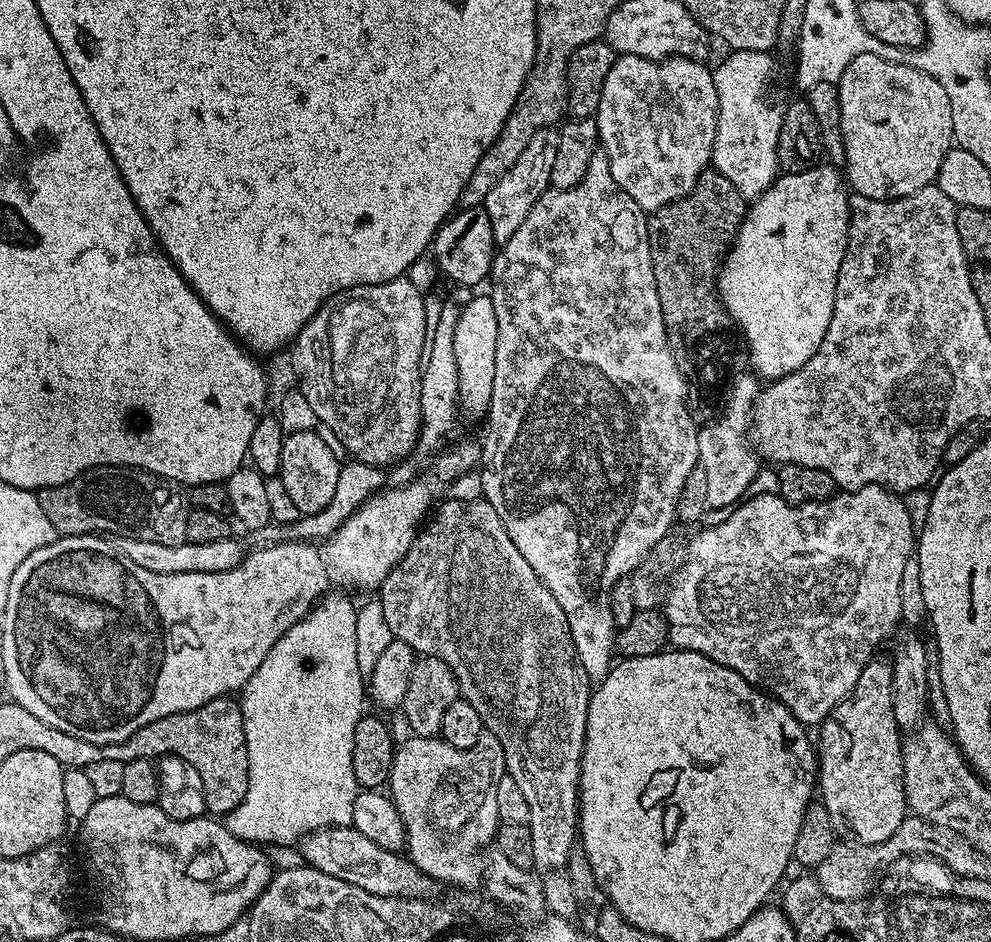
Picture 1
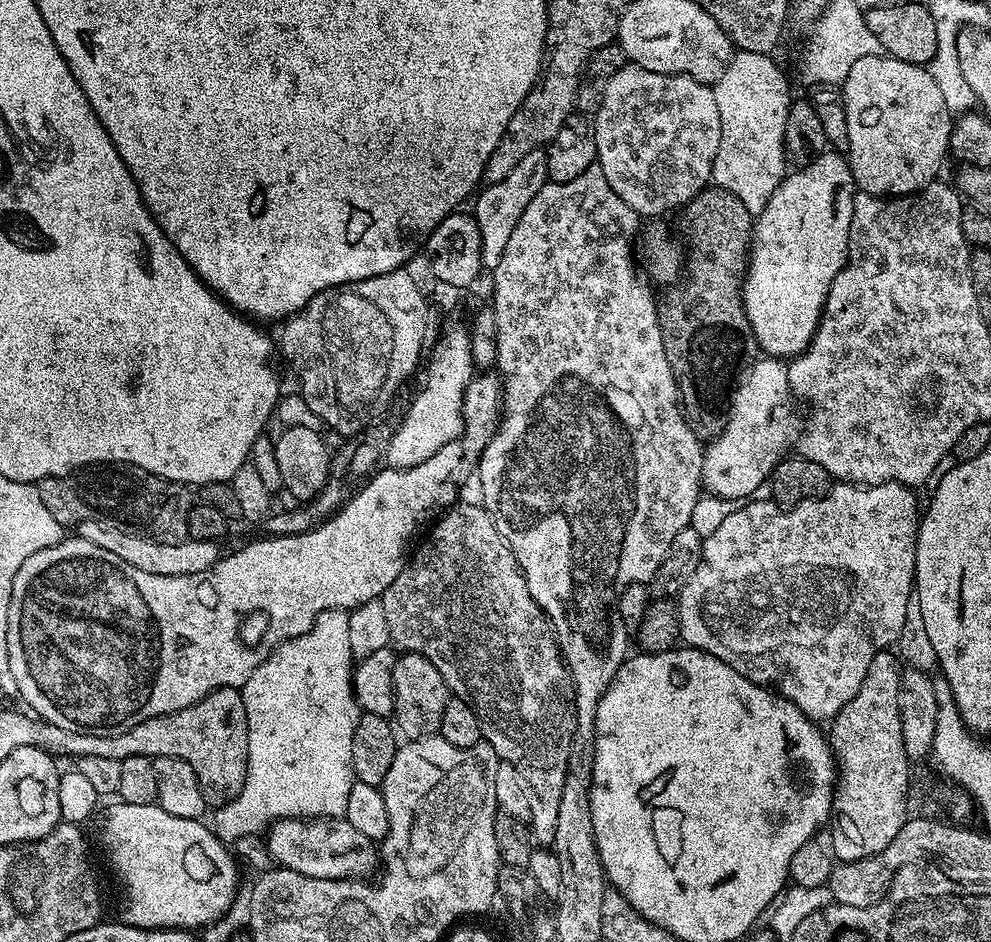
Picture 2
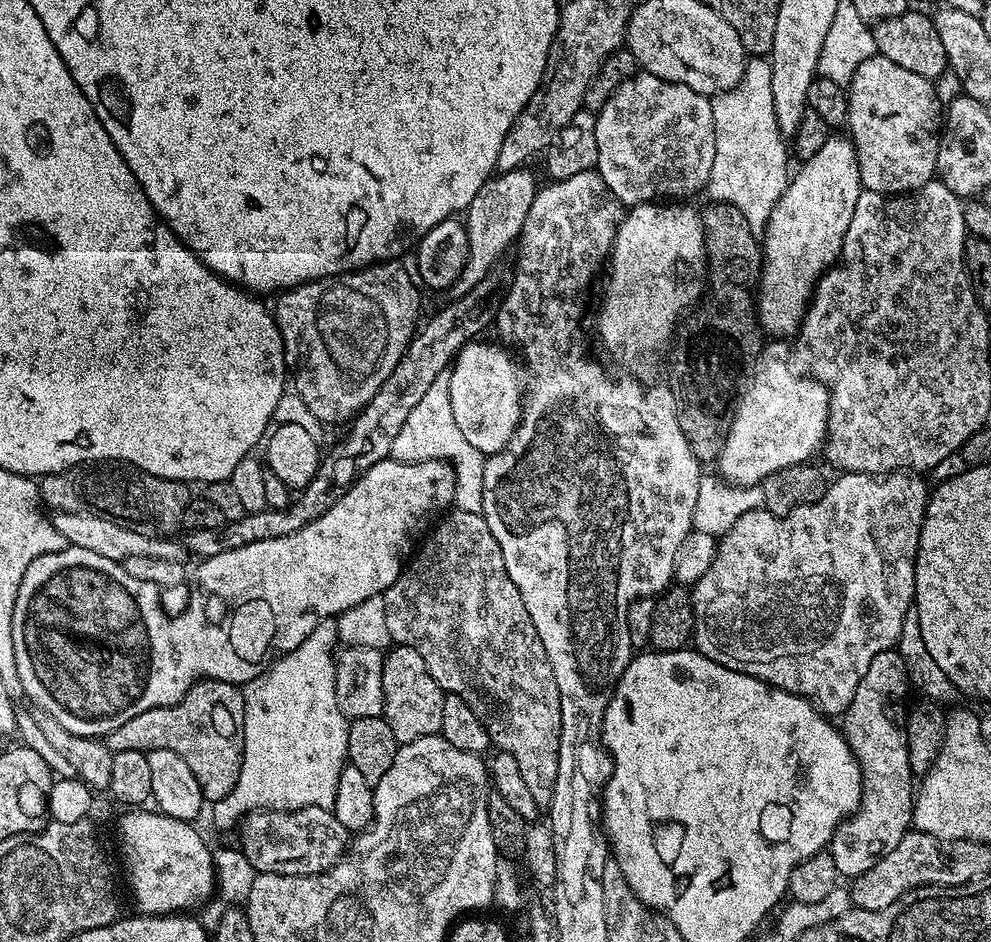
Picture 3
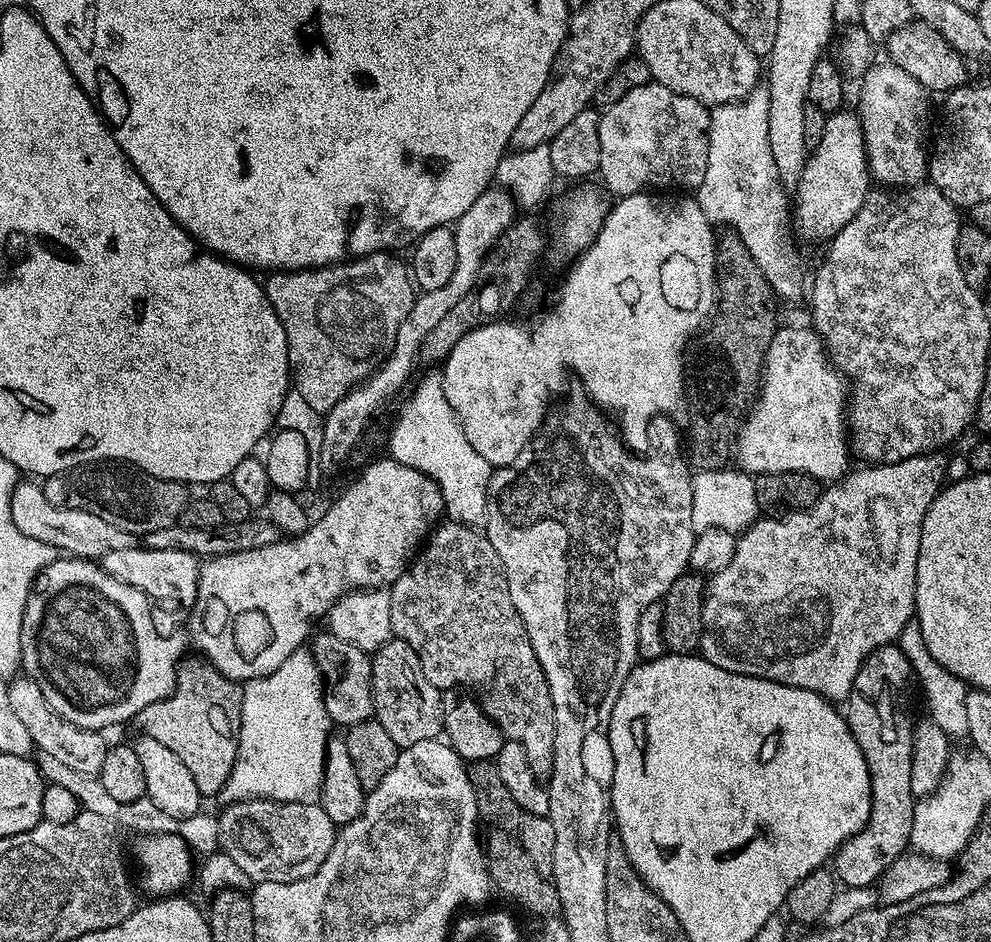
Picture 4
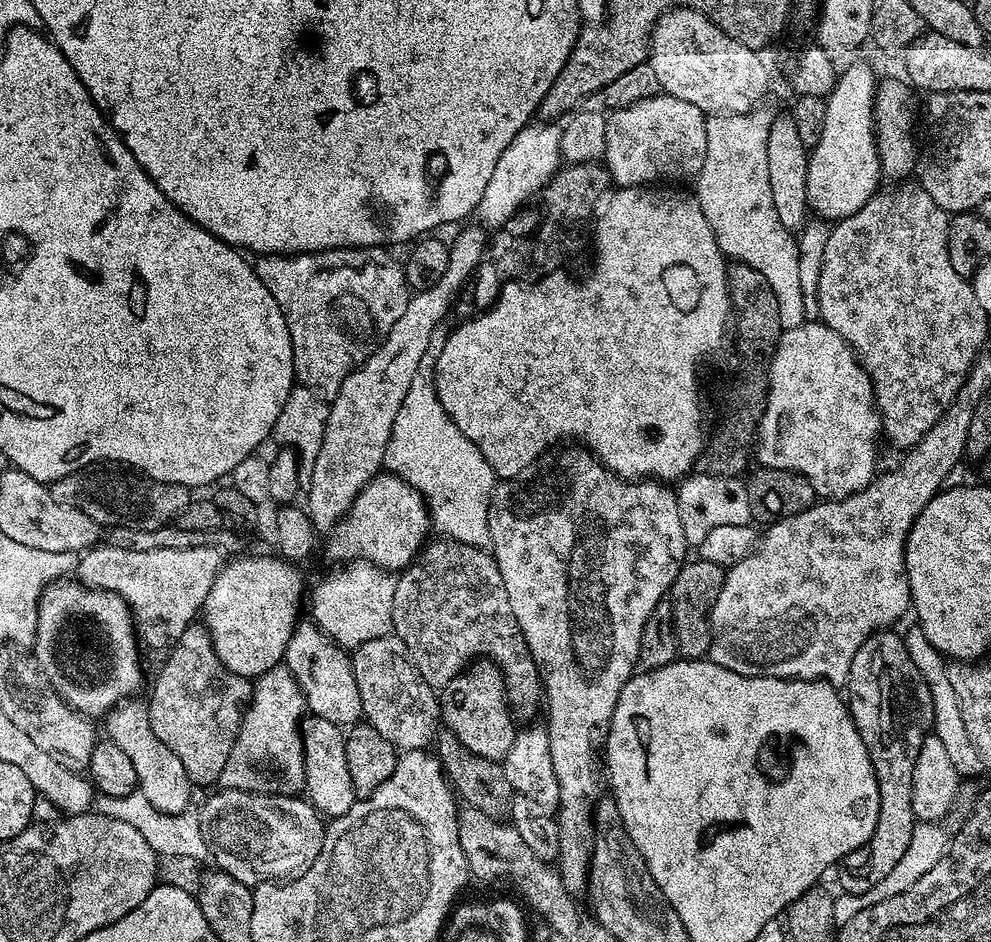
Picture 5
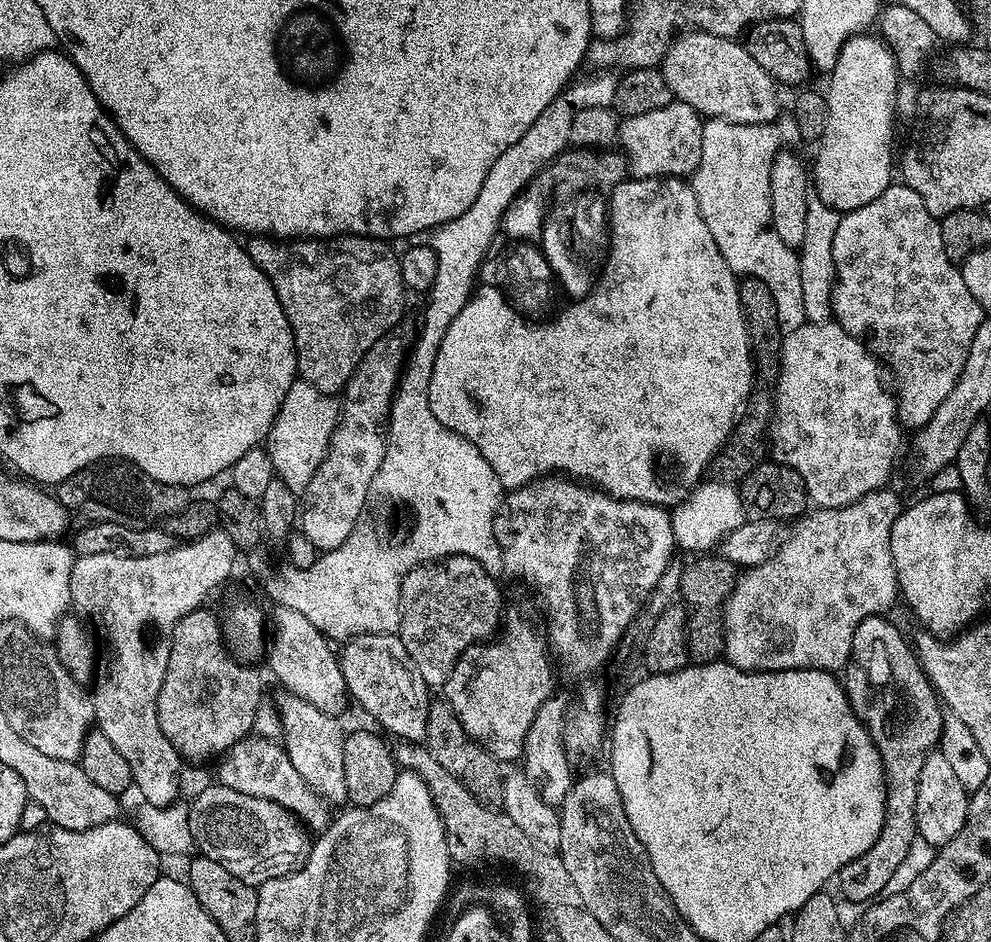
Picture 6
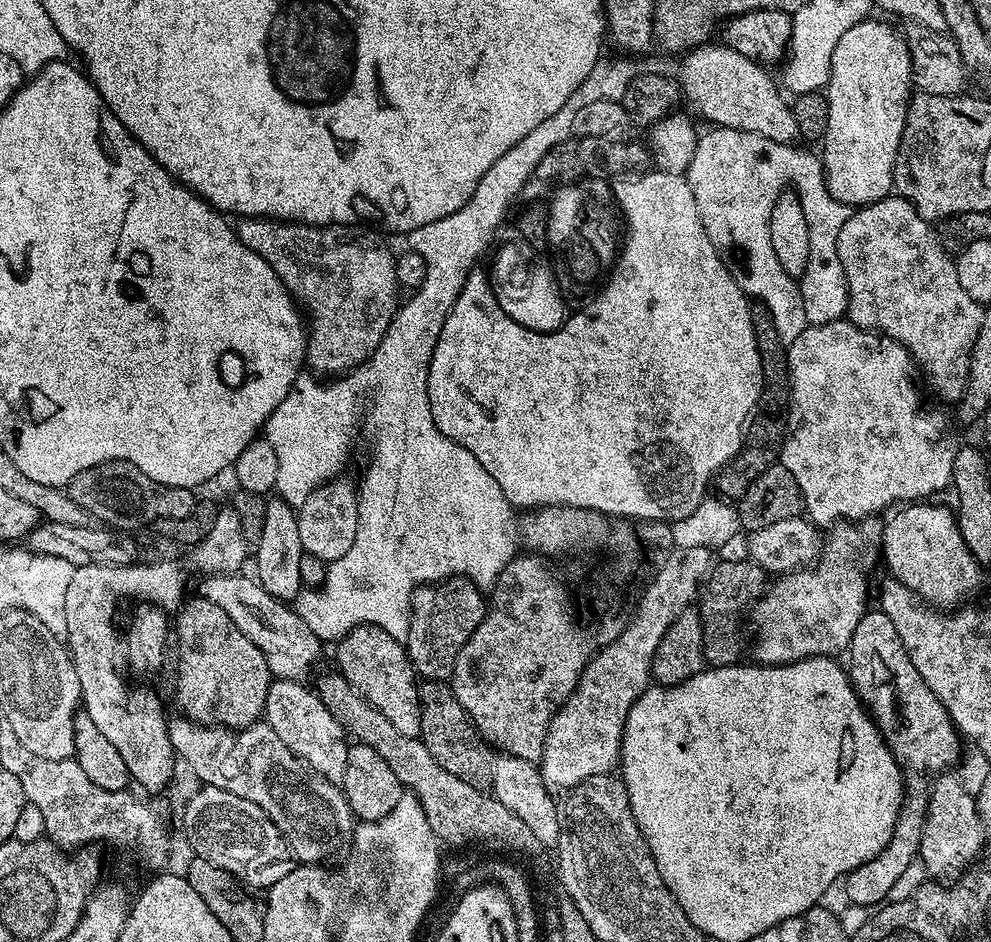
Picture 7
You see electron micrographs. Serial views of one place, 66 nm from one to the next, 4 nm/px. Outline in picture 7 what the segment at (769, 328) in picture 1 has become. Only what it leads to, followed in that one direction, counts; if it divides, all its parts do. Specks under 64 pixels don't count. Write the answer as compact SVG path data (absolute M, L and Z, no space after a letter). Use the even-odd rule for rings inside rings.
M869 18L842 34L838 46L834 46L826 89L828 133L822 141L822 178L838 202L863 206L878 202L893 191L896 155L913 92L908 44L897 29L895 32L890 25Z

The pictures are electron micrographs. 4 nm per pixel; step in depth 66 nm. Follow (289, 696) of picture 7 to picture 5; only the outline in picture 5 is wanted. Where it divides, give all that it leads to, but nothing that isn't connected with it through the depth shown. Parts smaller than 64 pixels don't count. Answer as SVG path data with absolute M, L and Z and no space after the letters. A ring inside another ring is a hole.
M309 715L302 724L302 739L304 741L304 783L306 799L321 817L335 818L346 814L350 806L357 802L354 782L350 782L350 769L346 766L345 733L341 725L326 722L326 718Z

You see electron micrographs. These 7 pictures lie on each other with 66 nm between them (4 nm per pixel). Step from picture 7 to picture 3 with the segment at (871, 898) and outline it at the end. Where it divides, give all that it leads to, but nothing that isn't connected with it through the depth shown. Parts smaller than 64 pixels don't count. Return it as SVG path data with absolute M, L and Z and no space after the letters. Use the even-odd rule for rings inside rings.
M893 650L874 654L870 670L866 670L862 682L858 682L858 690L854 690L854 702L850 702L848 711L842 717L844 741L850 746L854 758L860 764L861 789L859 808L851 818L845 819L837 826L832 836L830 851L834 858L834 866L838 866L841 877L855 878L866 874L866 870L870 870L870 866L886 858L890 850L894 850L894 846L898 846L898 842L902 842L904 835L912 828L914 777L908 761L908 743L904 729L906 719L904 695L908 690L910 691L908 670L899 652Z

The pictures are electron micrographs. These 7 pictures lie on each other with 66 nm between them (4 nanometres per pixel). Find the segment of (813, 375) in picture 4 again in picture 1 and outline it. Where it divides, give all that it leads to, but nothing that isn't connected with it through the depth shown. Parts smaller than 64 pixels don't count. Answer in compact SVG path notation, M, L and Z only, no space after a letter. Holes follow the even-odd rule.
M741 371L730 385L723 413L699 429L698 462L680 495L678 516L681 521L700 522L712 509L731 509L737 502L743 501L746 493L755 485L762 464L750 443L750 429L752 410L761 387L761 381L751 371Z

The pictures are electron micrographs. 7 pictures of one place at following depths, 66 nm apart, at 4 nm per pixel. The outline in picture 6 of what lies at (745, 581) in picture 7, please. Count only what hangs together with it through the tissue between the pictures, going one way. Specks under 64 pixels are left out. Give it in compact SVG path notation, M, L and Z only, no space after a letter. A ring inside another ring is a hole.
M700 554L693 564L683 565L679 599L688 605L688 659L697 664L713 664L724 654L724 603L736 585L737 565L719 554Z

